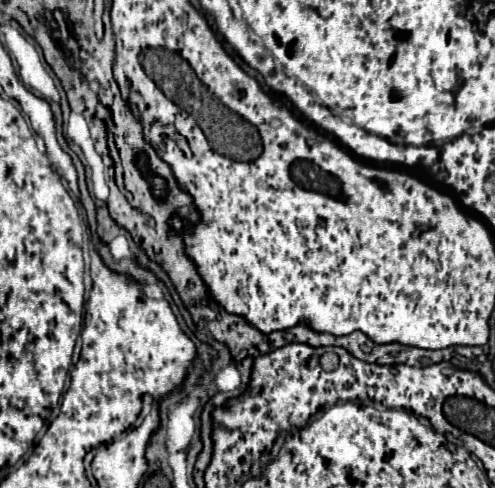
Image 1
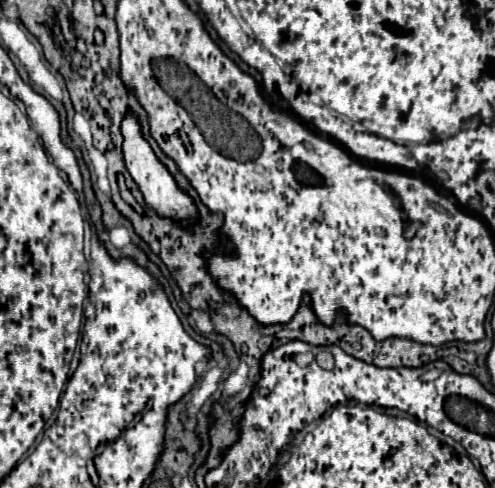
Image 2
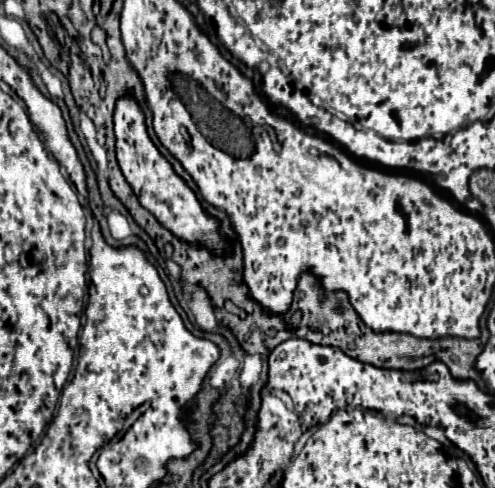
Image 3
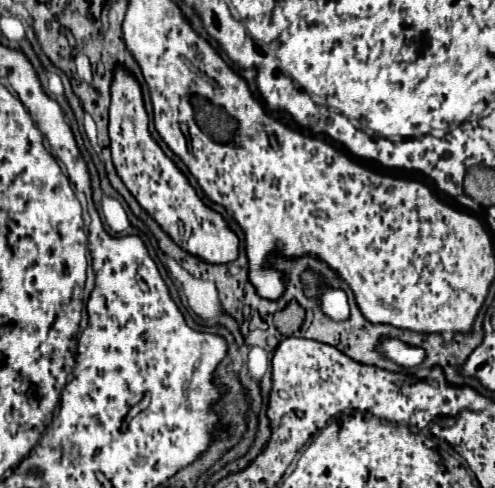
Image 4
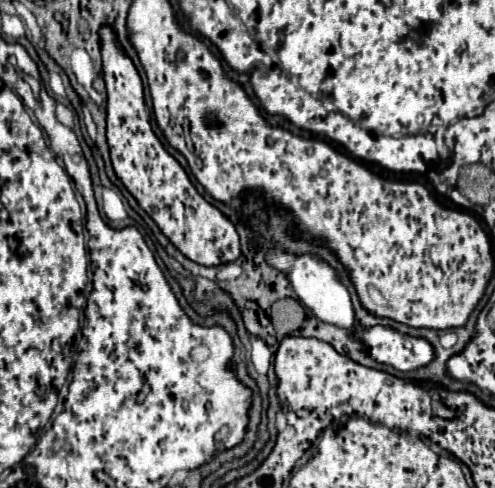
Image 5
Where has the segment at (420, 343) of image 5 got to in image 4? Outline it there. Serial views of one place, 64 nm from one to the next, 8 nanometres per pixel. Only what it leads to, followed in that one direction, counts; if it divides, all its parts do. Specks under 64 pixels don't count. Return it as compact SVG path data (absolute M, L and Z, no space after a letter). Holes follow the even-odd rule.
M384 338L382 344L378 346L378 350L386 358L390 358L392 362L396 362L396 364L400 364L404 368L418 366L424 360L424 350L422 348L412 348L412 346L406 346L404 342L392 340L392 338Z

